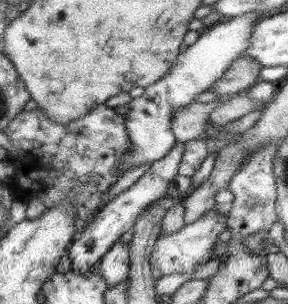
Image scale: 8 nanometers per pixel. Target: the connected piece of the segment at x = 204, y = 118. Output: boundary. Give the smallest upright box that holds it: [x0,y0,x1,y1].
[172,100,221,143]

